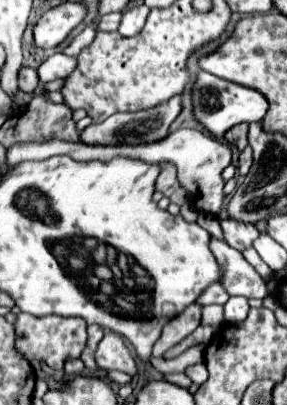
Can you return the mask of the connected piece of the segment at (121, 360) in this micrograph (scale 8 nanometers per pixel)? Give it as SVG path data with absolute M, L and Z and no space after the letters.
M106 331L106 335L102 337L102 341L98 343L94 359L96 359L96 365L100 369L104 369L104 371L116 369L116 371L128 373L130 377L134 377L136 371L138 371L136 359L128 351L124 339L118 333L112 333L112 331Z

